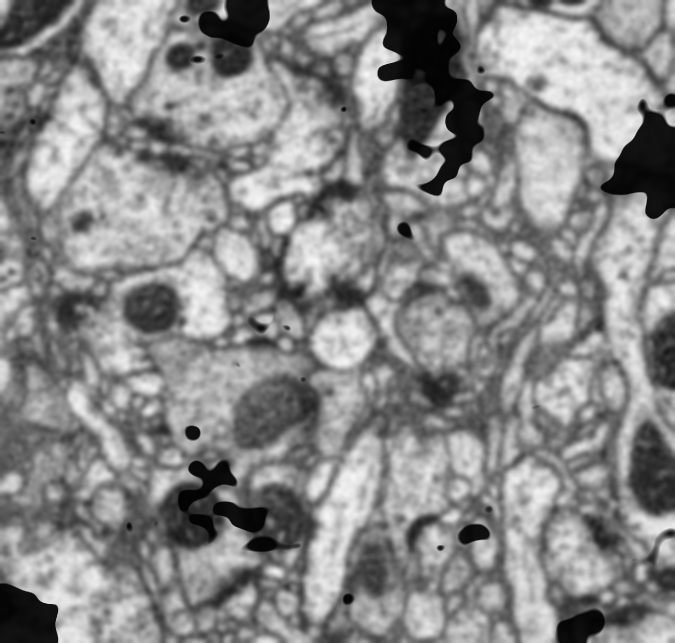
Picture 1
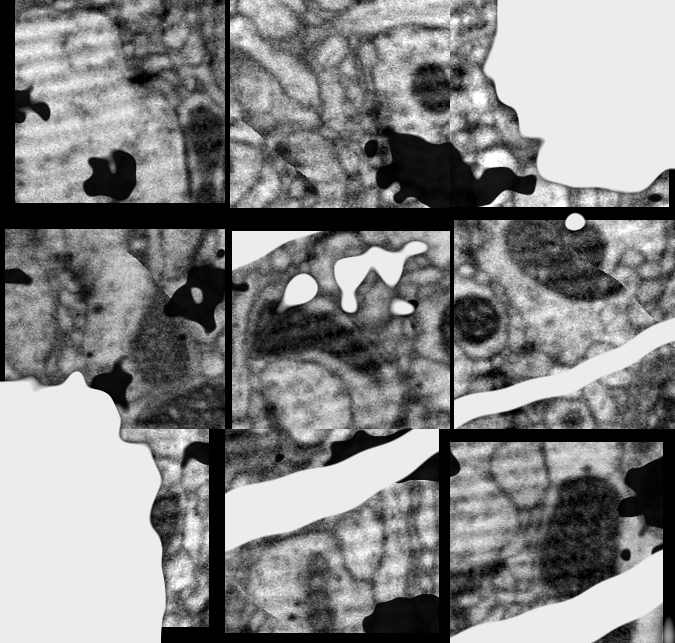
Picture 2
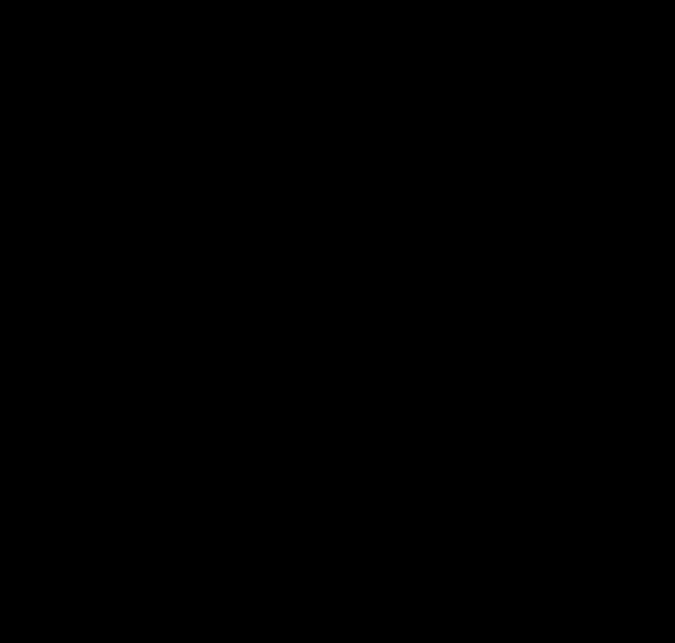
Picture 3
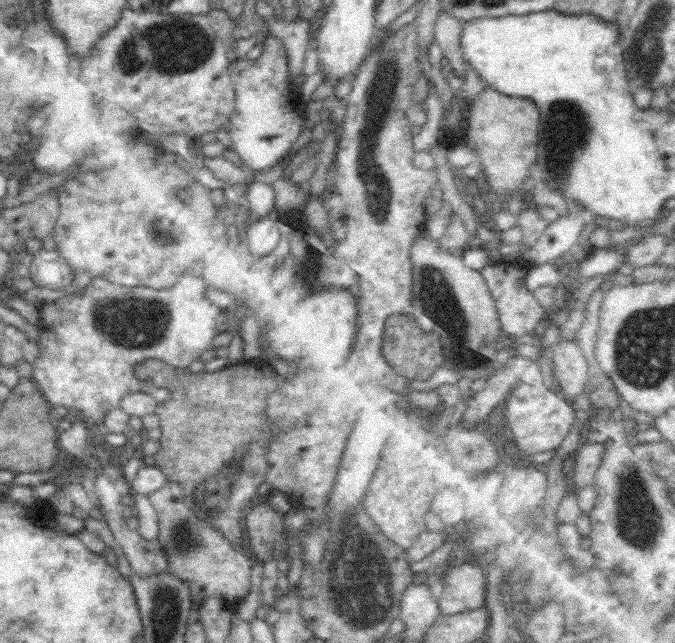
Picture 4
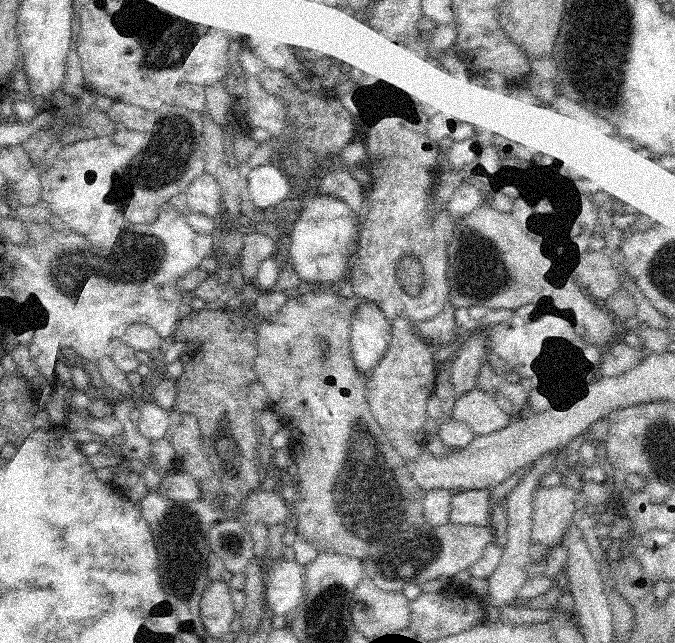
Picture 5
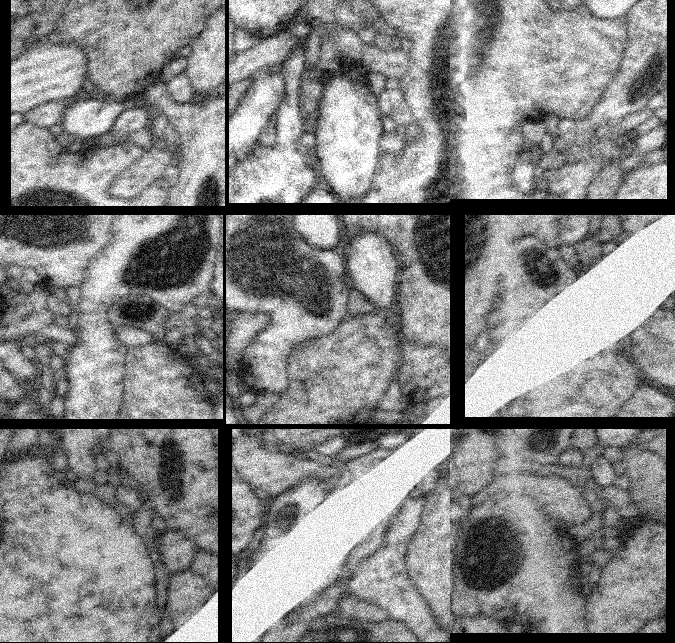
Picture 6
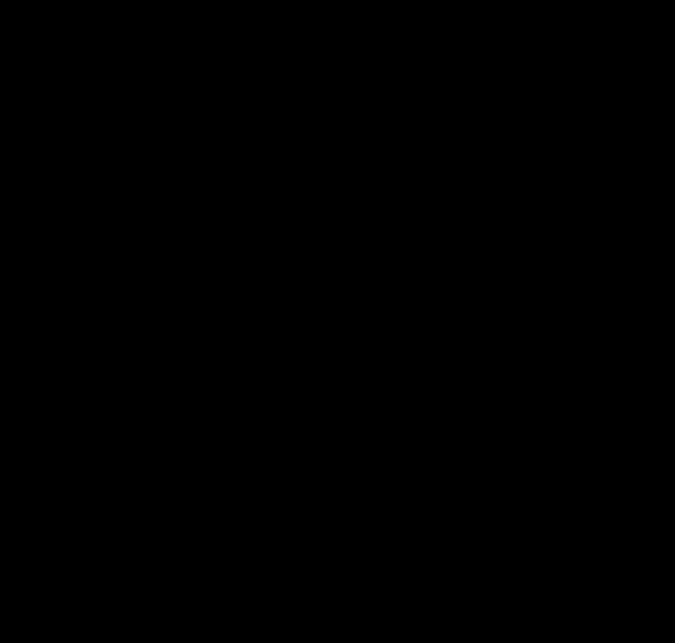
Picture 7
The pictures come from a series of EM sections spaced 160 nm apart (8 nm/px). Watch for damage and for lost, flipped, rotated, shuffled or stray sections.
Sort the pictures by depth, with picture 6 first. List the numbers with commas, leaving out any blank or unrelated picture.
6, 2, 5, 4, 1

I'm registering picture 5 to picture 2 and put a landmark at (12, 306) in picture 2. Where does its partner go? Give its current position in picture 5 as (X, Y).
(219, 453)

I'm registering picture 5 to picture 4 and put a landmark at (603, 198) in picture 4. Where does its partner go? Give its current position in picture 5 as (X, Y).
(634, 95)

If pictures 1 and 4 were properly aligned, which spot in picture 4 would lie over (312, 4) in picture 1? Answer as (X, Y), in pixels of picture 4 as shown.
(269, 3)

